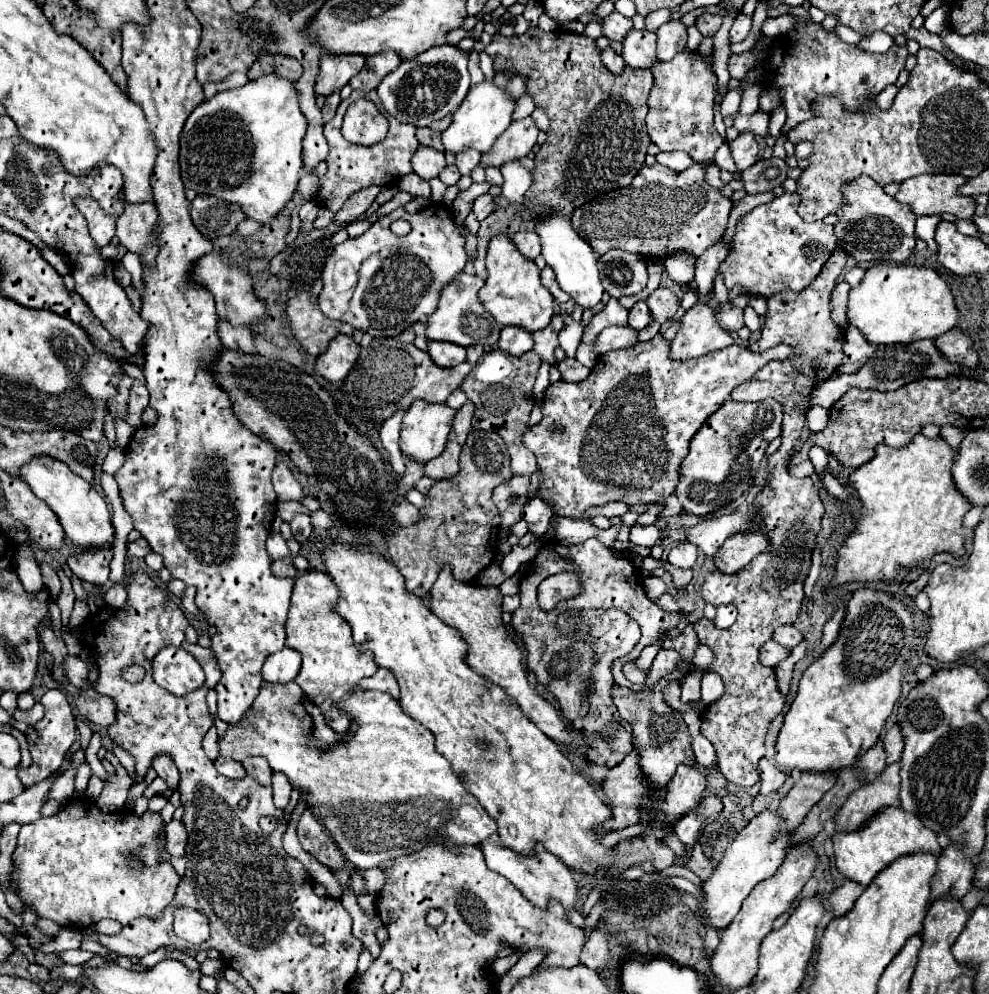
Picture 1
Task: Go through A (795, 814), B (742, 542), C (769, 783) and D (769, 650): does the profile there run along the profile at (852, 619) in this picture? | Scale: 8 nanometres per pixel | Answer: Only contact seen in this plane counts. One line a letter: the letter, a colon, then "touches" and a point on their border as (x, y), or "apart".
A: touches (818, 771)
B: apart
C: touches (778, 766)
D: apart

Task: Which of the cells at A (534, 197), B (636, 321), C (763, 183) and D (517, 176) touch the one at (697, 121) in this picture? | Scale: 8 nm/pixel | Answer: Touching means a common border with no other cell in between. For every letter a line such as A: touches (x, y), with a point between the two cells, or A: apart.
A: touches (648, 106)
B: apart
C: apart
D: apart

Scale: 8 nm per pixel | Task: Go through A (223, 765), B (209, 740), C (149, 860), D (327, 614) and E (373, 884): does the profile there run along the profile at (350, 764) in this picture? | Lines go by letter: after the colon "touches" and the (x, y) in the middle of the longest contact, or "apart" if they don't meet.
A: touches (230, 757)
B: touches (218, 745)
C: apart
D: touches (343, 710)
E: touches (370, 868)

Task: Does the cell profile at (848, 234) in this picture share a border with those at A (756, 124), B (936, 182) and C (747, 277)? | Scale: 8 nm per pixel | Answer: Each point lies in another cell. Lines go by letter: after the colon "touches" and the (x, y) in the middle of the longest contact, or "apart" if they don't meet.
A: apart
B: touches (906, 204)
C: touches (835, 236)

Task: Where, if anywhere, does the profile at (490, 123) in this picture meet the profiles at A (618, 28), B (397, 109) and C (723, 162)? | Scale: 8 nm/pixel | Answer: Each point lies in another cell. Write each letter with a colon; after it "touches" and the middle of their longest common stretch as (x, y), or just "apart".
A: apart
B: touches (463, 99)
C: apart

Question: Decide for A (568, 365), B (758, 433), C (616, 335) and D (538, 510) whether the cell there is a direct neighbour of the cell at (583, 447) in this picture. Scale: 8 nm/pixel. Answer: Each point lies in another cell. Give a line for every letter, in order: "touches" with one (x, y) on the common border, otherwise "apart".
A: touches (576, 381)
B: touches (691, 439)
C: touches (618, 348)
D: touches (548, 501)

